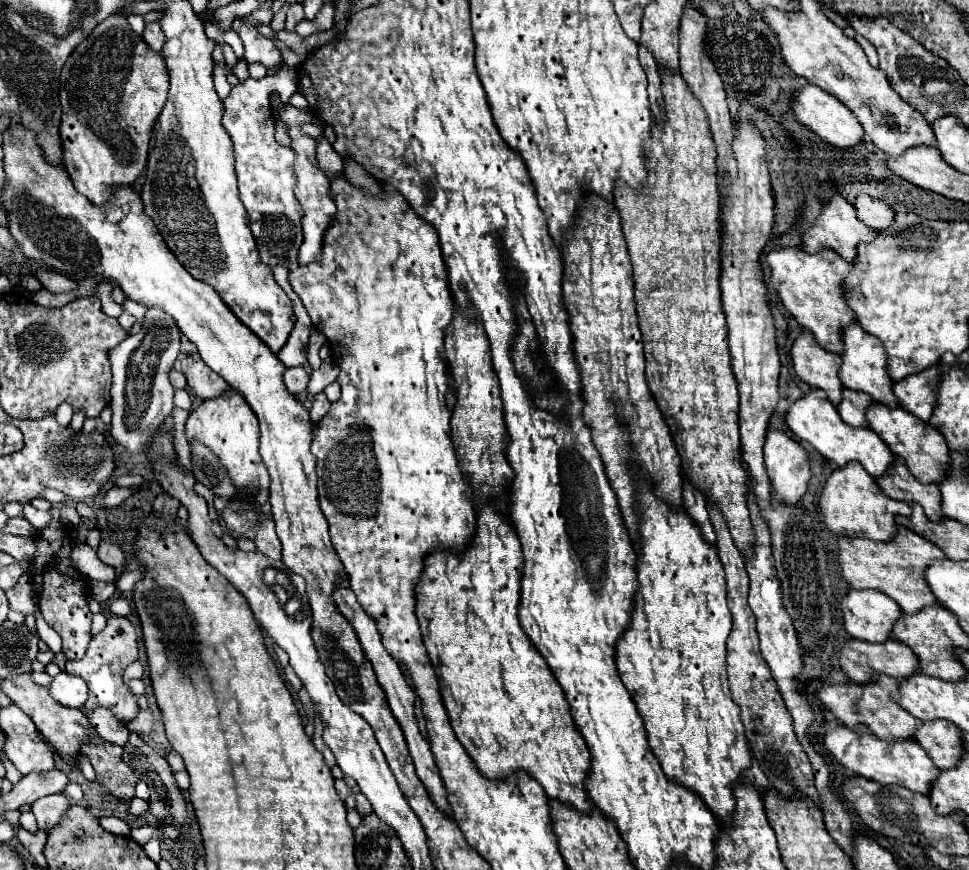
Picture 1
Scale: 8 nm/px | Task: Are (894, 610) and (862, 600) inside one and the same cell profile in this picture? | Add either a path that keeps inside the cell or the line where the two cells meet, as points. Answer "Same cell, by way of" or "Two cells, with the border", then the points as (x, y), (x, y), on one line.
Same cell, by way of (871, 612)

